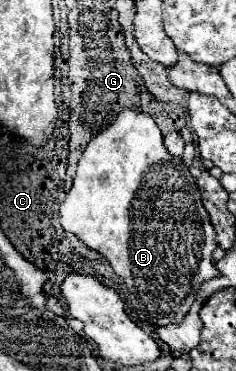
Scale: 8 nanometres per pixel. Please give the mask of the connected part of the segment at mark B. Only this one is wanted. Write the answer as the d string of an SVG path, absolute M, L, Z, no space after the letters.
M124 109L110 127L90 139L78 163L74 185L60 205L60 223L110 261L116 275L124 279L132 305L138 307L136 319L144 323L180 323L196 301L200 285L218 275L212 261L212 253L218 247L216 231L202 205L196 179L182 159L166 151L158 125L146 113Z

